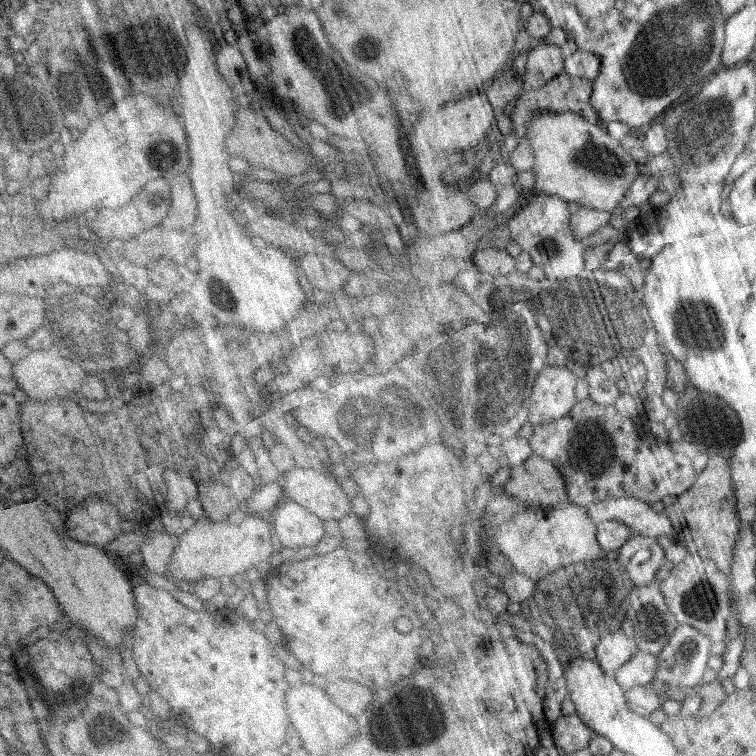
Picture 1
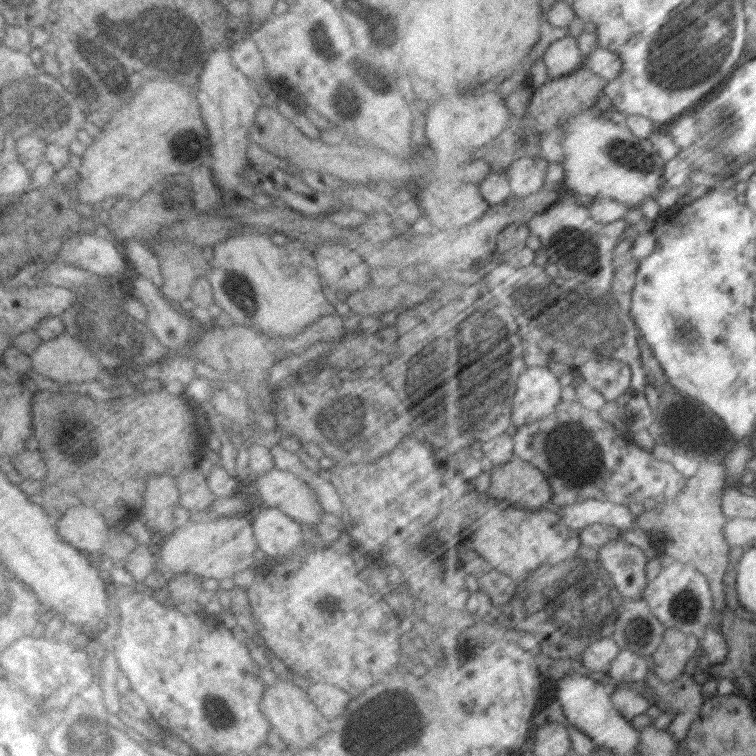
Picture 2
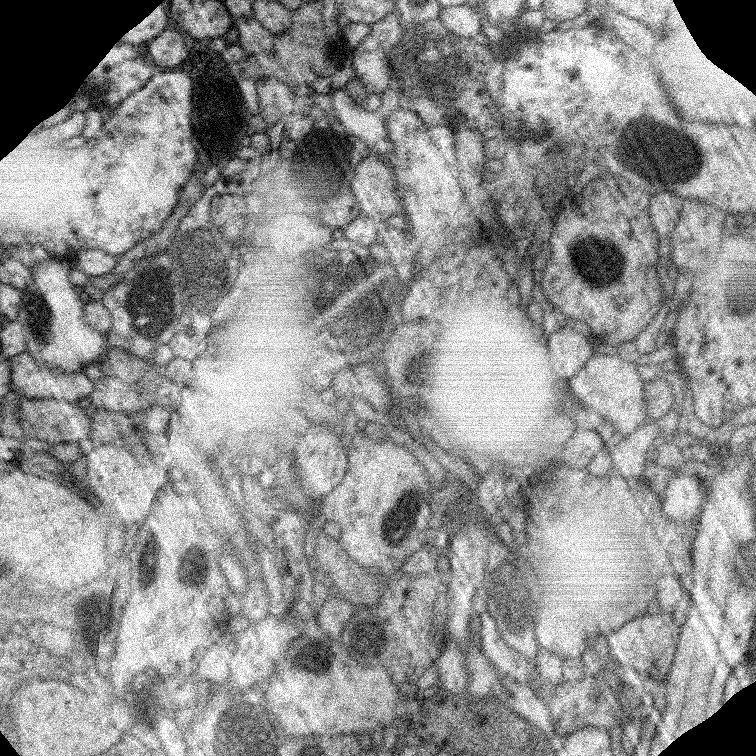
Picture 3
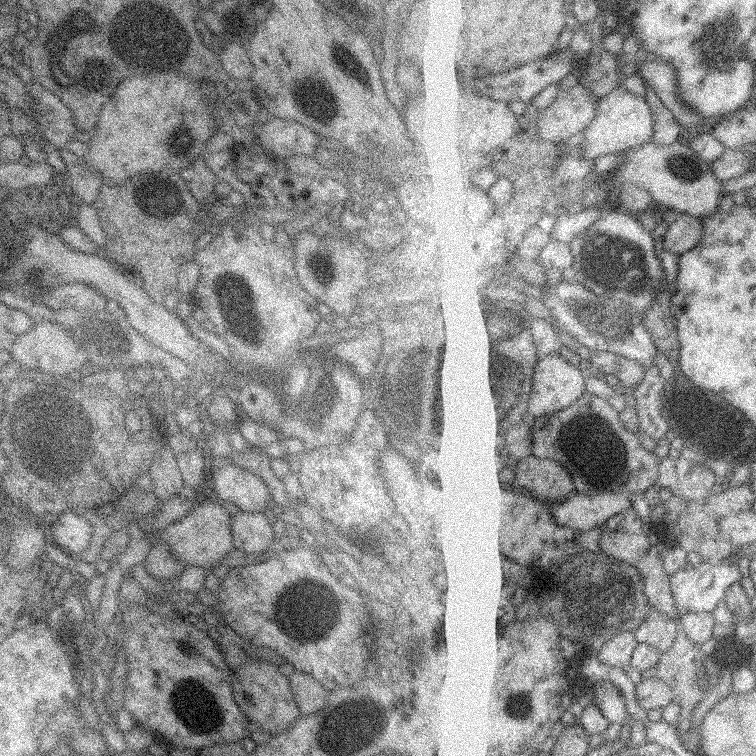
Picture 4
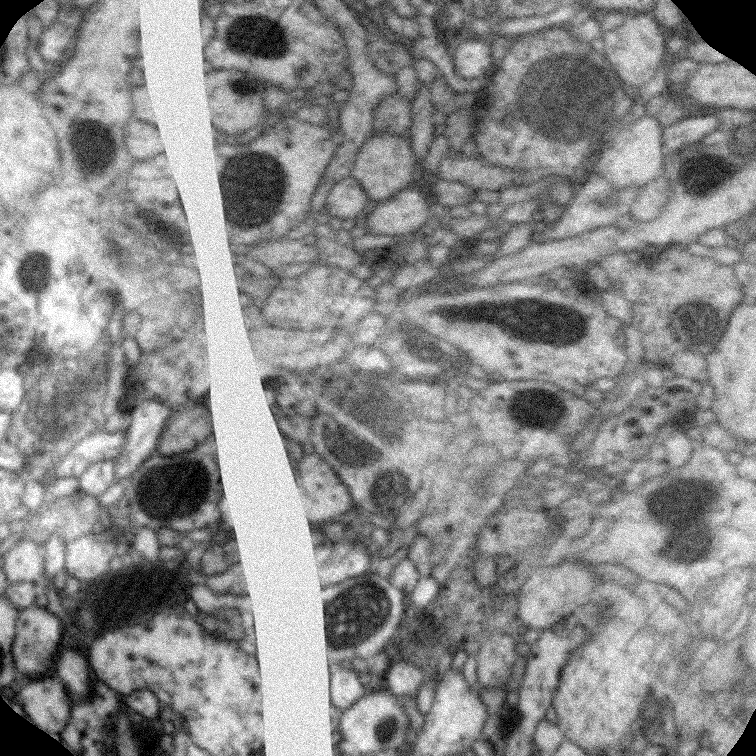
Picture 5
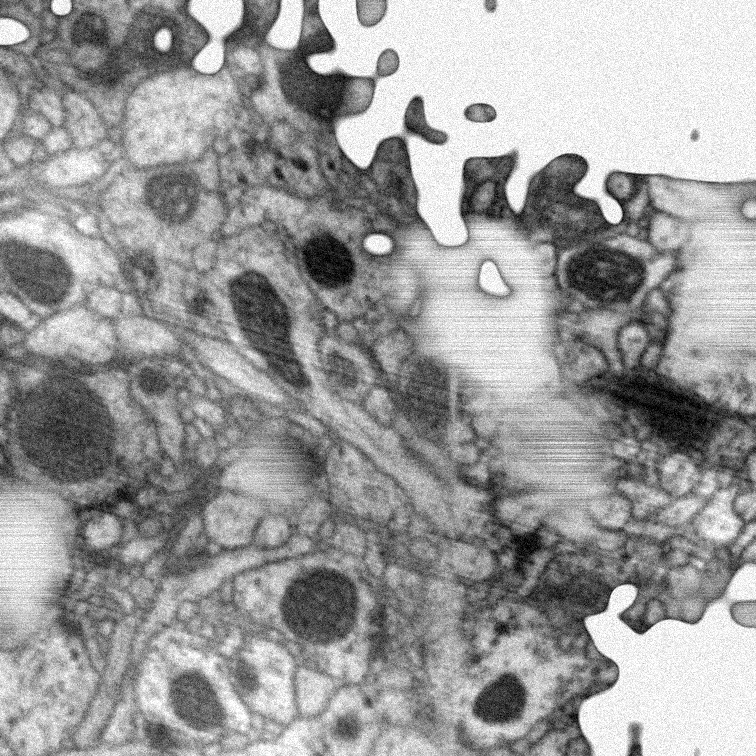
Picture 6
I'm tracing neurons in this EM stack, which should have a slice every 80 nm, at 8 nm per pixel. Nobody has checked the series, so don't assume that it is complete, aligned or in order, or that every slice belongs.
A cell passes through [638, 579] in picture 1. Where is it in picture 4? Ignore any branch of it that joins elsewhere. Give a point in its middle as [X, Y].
[637, 550]

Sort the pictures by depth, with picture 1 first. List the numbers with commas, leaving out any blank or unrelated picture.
1, 2, 3, 4, 5, 6

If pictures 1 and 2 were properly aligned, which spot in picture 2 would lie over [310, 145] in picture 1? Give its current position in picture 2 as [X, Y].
[327, 139]

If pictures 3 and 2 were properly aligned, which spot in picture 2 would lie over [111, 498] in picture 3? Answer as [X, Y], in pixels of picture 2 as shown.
[456, 105]

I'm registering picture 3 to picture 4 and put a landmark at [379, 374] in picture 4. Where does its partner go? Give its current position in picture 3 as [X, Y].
[365, 350]

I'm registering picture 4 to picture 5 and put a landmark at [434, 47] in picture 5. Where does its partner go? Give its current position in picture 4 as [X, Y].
[92, 568]

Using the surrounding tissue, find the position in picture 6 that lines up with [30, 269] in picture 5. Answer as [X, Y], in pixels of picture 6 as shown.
[498, 708]

